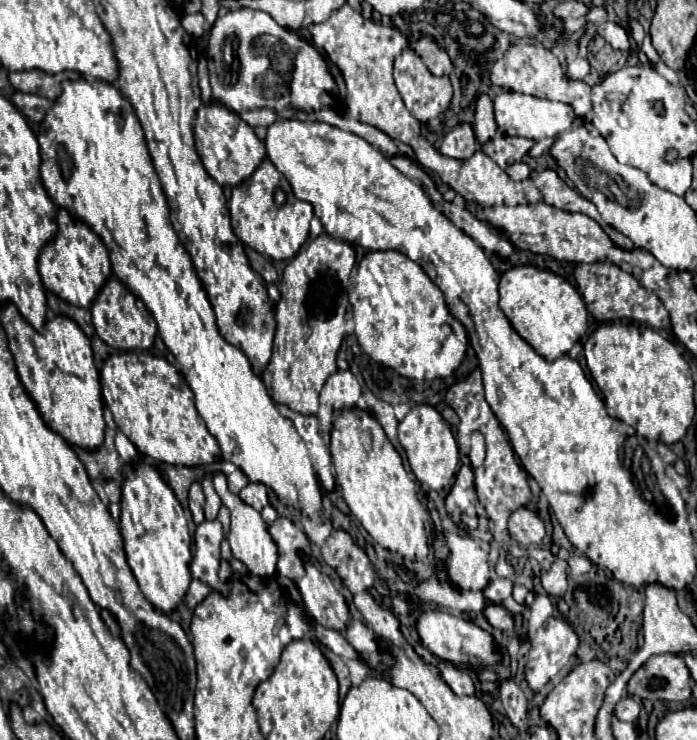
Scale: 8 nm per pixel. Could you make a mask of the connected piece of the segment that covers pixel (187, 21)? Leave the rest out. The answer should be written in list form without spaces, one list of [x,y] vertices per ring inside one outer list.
[[[184,14],[180,22],[182,22],[182,26],[184,26],[184,30],[188,34],[192,34],[192,36],[200,36],[202,34],[202,28],[204,28],[202,14]]]

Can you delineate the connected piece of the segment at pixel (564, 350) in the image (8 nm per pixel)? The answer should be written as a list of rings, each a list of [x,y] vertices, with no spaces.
[[[512,264],[500,275],[499,307],[516,334],[524,338],[536,354],[546,360],[556,360],[568,354],[574,342],[586,332],[588,312],[578,290],[558,272],[548,272],[532,264]]]

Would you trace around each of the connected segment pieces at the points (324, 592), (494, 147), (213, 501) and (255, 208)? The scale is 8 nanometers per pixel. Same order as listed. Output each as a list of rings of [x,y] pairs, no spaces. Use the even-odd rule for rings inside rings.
[[[312,570],[306,580],[300,582],[304,608],[310,612],[314,622],[324,630],[346,632],[346,626],[352,620],[350,606],[336,590],[332,578],[324,572]]]
[[[496,134],[492,140],[480,146],[480,150],[490,156],[500,168],[506,168],[508,164],[514,164],[522,160],[530,148],[538,141],[532,138],[522,138],[522,136],[506,136],[506,134]]]
[[[202,480],[202,490],[206,494],[206,518],[216,518],[220,506],[222,506],[222,498],[216,494],[210,480]]]
[[[268,160],[260,162],[246,184],[232,190],[228,208],[238,240],[246,248],[274,260],[292,258],[298,252],[298,248],[308,240],[310,218],[314,216],[314,210],[308,202],[298,200],[280,188],[280,172]]]

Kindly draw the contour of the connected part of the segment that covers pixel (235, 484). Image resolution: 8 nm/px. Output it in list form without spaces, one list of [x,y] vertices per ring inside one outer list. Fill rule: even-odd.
[[[236,470],[236,472],[228,474],[228,490],[230,490],[230,492],[238,494],[246,484],[248,484],[248,478],[246,478],[240,470]]]

